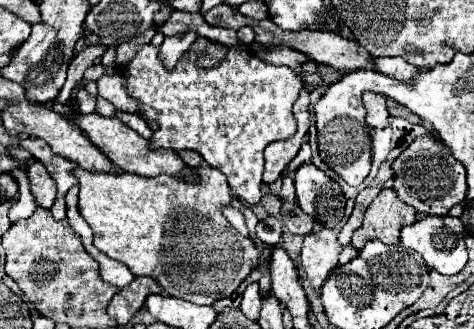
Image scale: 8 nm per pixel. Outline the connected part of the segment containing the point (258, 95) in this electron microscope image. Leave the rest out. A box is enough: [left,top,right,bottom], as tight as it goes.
[119,44,301,204]

